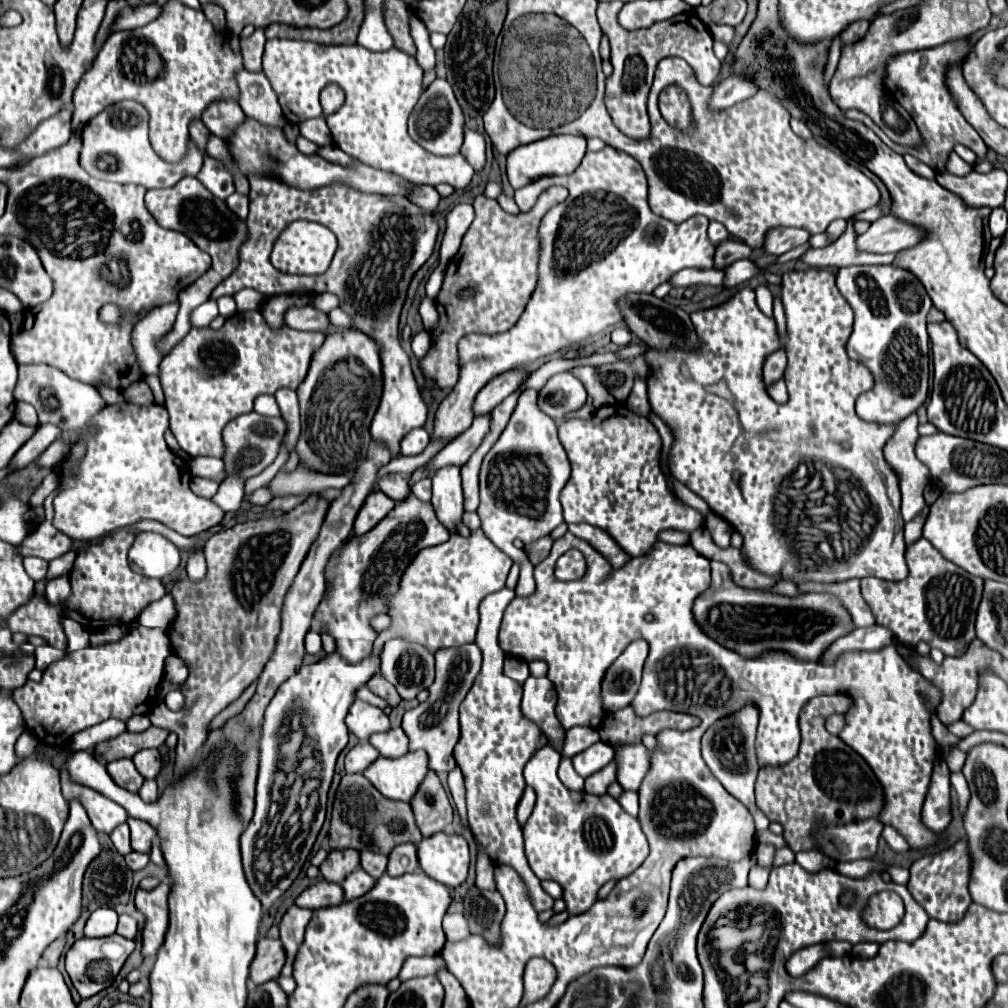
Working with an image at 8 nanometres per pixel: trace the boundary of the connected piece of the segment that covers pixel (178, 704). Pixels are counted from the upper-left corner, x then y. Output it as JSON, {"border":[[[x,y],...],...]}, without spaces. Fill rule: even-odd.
{"border":[[[174,690],[174,692],[170,692],[164,698],[164,702],[166,702],[166,706],[170,706],[170,710],[182,710],[184,708],[184,694],[178,692],[178,690]]]}

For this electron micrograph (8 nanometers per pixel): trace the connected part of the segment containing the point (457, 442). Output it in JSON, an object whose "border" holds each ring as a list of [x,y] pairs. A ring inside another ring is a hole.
{"border":[[[478,416],[474,418],[472,426],[456,436],[448,446],[444,446],[428,464],[426,464],[426,474],[434,476],[440,468],[446,466],[462,466],[468,462],[470,454],[480,446],[482,438],[486,436],[490,426],[490,416]]]}

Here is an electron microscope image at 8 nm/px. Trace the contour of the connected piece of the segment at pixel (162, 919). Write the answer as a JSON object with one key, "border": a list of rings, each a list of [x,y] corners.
{"border":[[[160,882],[150,892],[136,890],[136,896],[134,896],[136,908],[146,916],[146,924],[142,930],[144,958],[154,956],[158,946],[164,942],[164,934],[168,930],[168,894],[170,894],[168,882]]]}

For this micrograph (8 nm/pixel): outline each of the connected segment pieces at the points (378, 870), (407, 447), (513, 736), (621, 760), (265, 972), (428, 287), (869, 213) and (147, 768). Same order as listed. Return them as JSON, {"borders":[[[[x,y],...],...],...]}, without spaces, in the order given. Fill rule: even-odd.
{"borders":[[[[362,852],[360,854],[360,866],[374,878],[380,878],[384,872],[386,872],[386,866],[388,866],[388,856],[384,854],[378,854],[378,852]]],[[[416,428],[416,430],[408,432],[408,436],[402,440],[400,448],[402,448],[402,454],[416,456],[428,446],[428,442],[430,442],[430,436],[426,434],[426,430],[424,428]]],[[[502,588],[500,592],[486,596],[486,600],[480,604],[476,644],[482,650],[482,670],[476,676],[468,696],[460,704],[460,740],[454,748],[454,758],[464,774],[468,824],[472,834],[496,866],[512,866],[524,878],[534,908],[544,912],[554,906],[554,898],[544,892],[540,880],[528,866],[524,856],[522,828],[516,820],[516,806],[526,786],[522,770],[526,762],[548,744],[548,740],[542,730],[520,712],[522,686],[502,674],[502,662],[506,656],[498,646],[500,622],[514,596],[516,594],[512,588]]],[[[644,744],[618,746],[618,782],[624,790],[638,790],[650,770],[650,750]]],[[[272,938],[258,940],[258,950],[250,964],[250,980],[254,984],[264,984],[272,978],[278,978],[284,962],[286,962],[286,950],[280,940]]],[[[439,264],[436,269],[432,272],[428,279],[428,282],[425,285],[426,295],[431,300],[435,300],[440,291],[446,267],[446,265]]],[[[878,203],[872,208],[869,208],[863,212],[860,212],[854,216],[854,219],[856,221],[858,220],[866,220],[869,221],[870,223],[874,222],[878,218],[882,216],[882,210],[880,207],[880,204]]],[[[140,750],[132,762],[136,764],[136,770],[146,778],[156,778],[160,768],[162,768],[162,762],[160,762],[160,752],[158,750]]]]}

